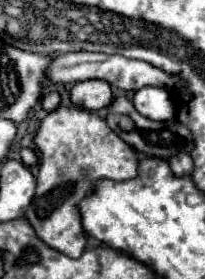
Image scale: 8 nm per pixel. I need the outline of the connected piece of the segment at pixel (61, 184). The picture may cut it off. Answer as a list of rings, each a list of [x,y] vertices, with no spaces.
[[[59,106],[49,112],[43,118],[33,142],[39,154],[37,192],[25,218],[31,222],[39,238],[51,248],[67,254],[69,258],[79,258],[87,246],[79,202],[95,192],[99,180],[125,182],[137,178],[139,154],[119,134],[115,134],[101,116],[79,106]]]

